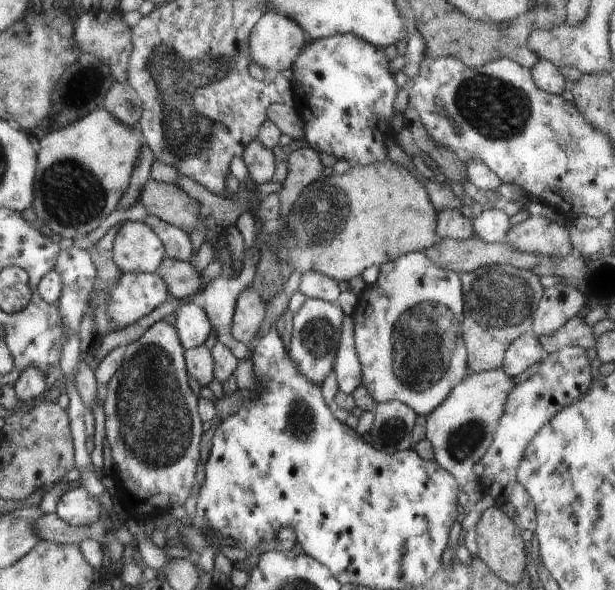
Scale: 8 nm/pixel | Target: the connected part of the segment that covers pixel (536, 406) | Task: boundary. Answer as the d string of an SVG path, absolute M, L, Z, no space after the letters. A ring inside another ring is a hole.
M565 346L545 356L539 363L537 373L527 381L518 383L508 395L505 413L500 419L499 427L492 439L487 454L481 463L485 467L484 476L499 479L505 473L505 489L501 493L507 495L508 501L515 505L517 527L535 531L536 504L529 492L516 480L516 469L519 467L525 448L539 433L545 423L555 418L564 407L572 406L583 393L588 393L591 383L591 367L587 361L587 353L581 346Z

